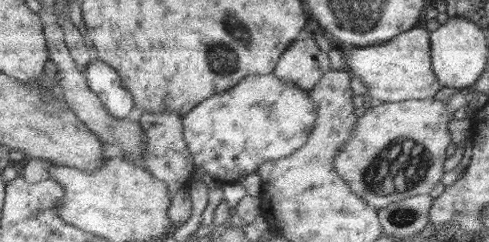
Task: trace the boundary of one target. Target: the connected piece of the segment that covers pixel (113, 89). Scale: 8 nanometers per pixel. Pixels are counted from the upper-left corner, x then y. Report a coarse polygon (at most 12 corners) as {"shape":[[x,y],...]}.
{"shape":[[104,62],[83,70],[108,115],[128,119],[135,104],[120,76]]}

